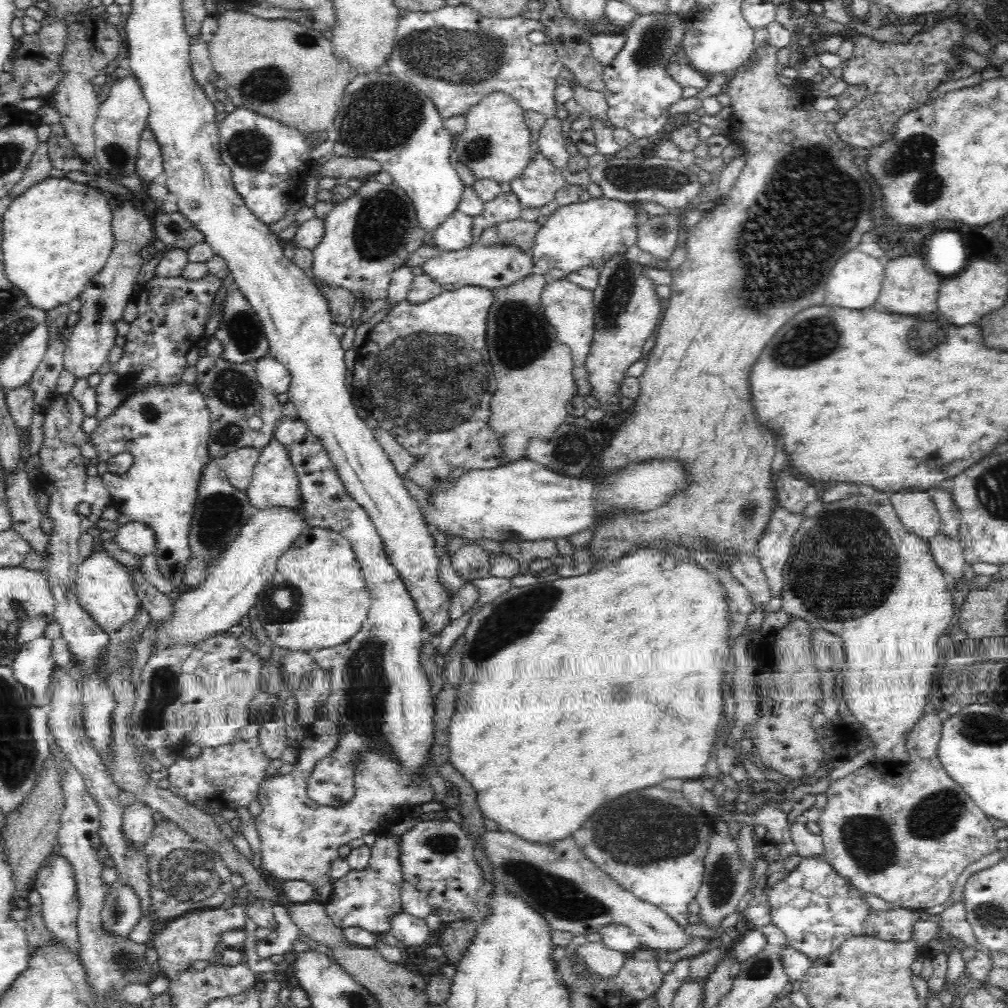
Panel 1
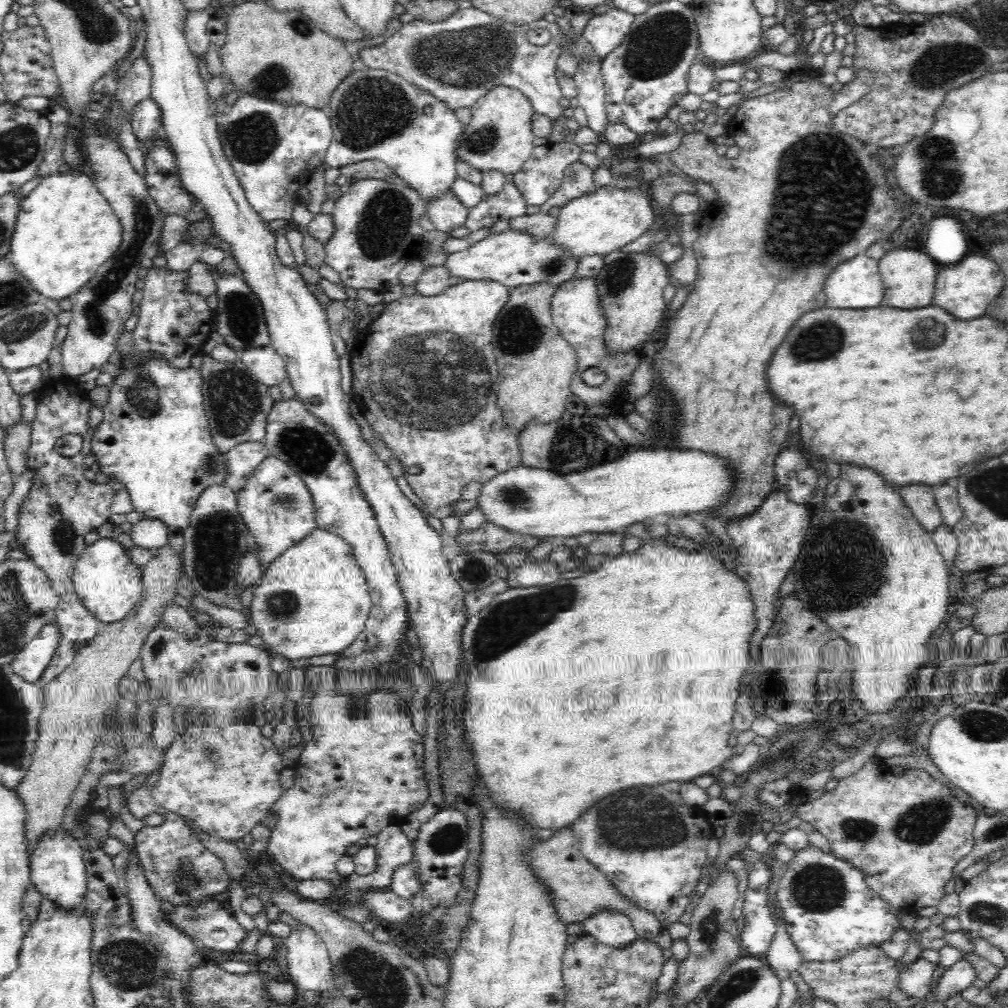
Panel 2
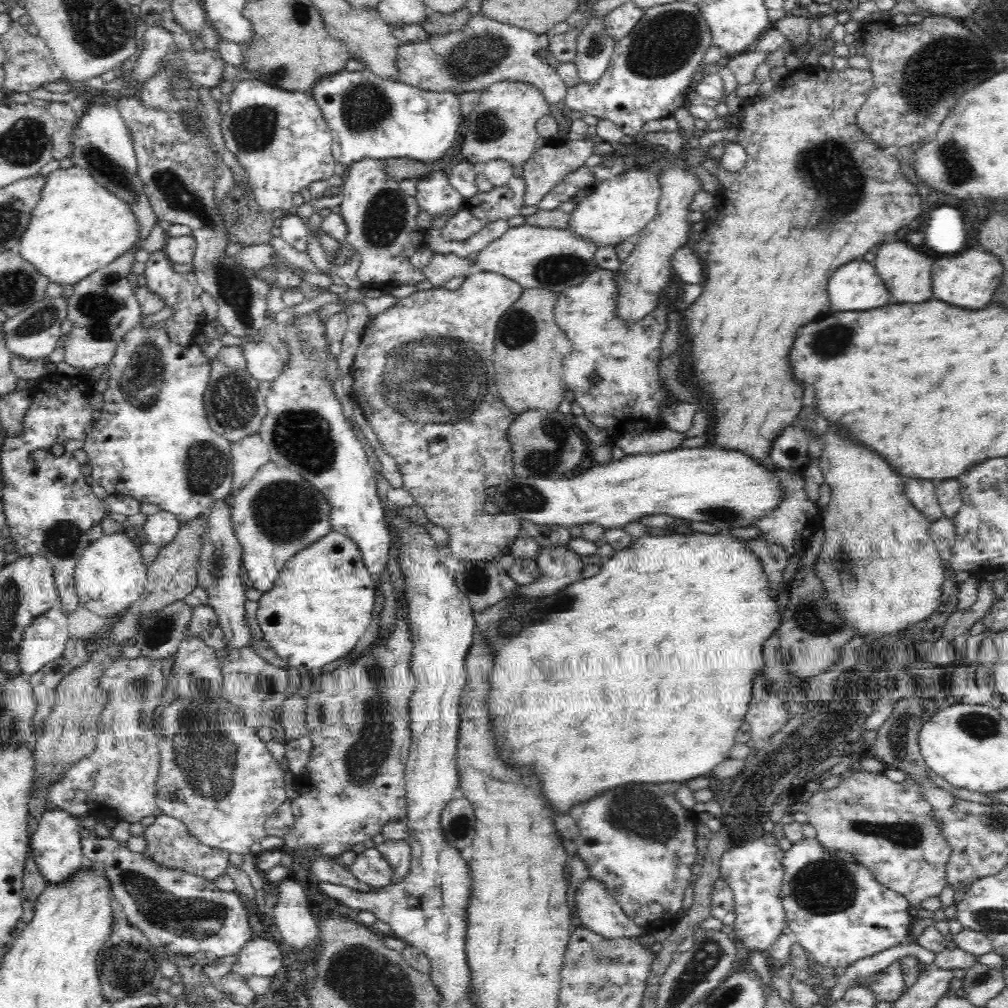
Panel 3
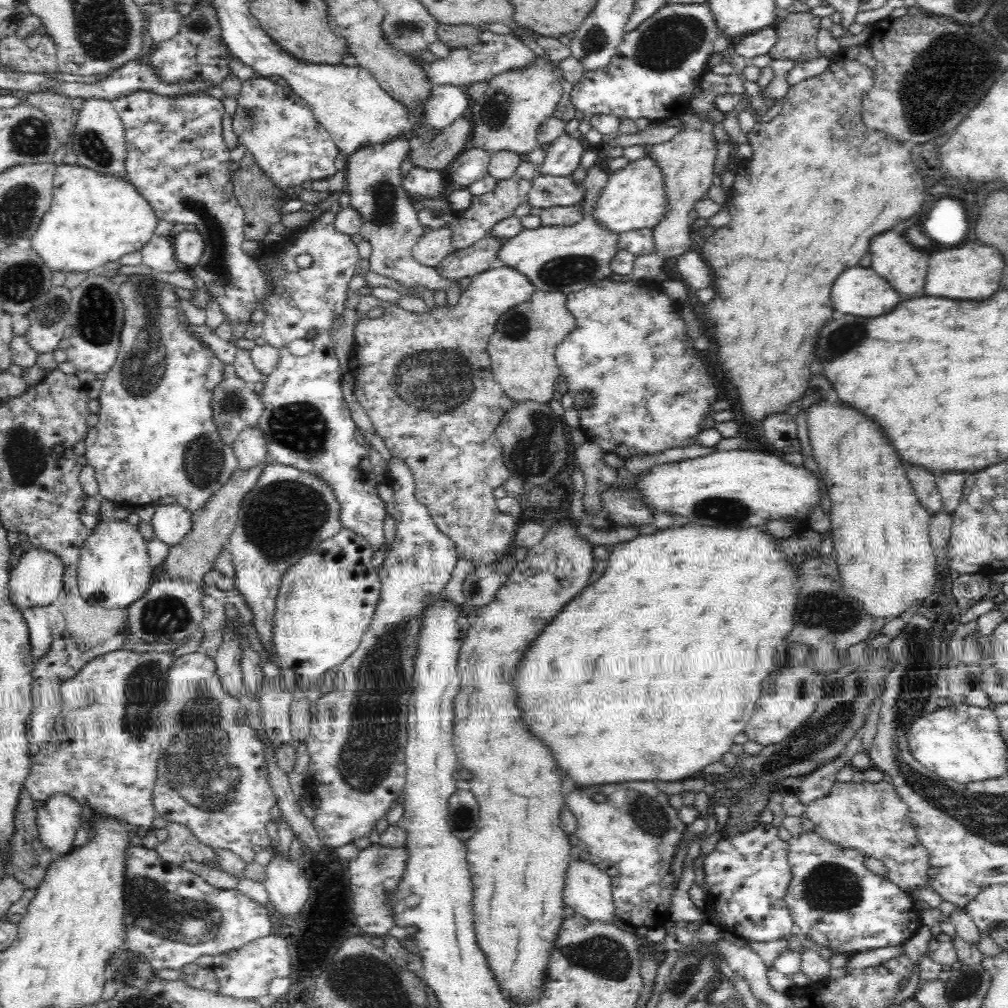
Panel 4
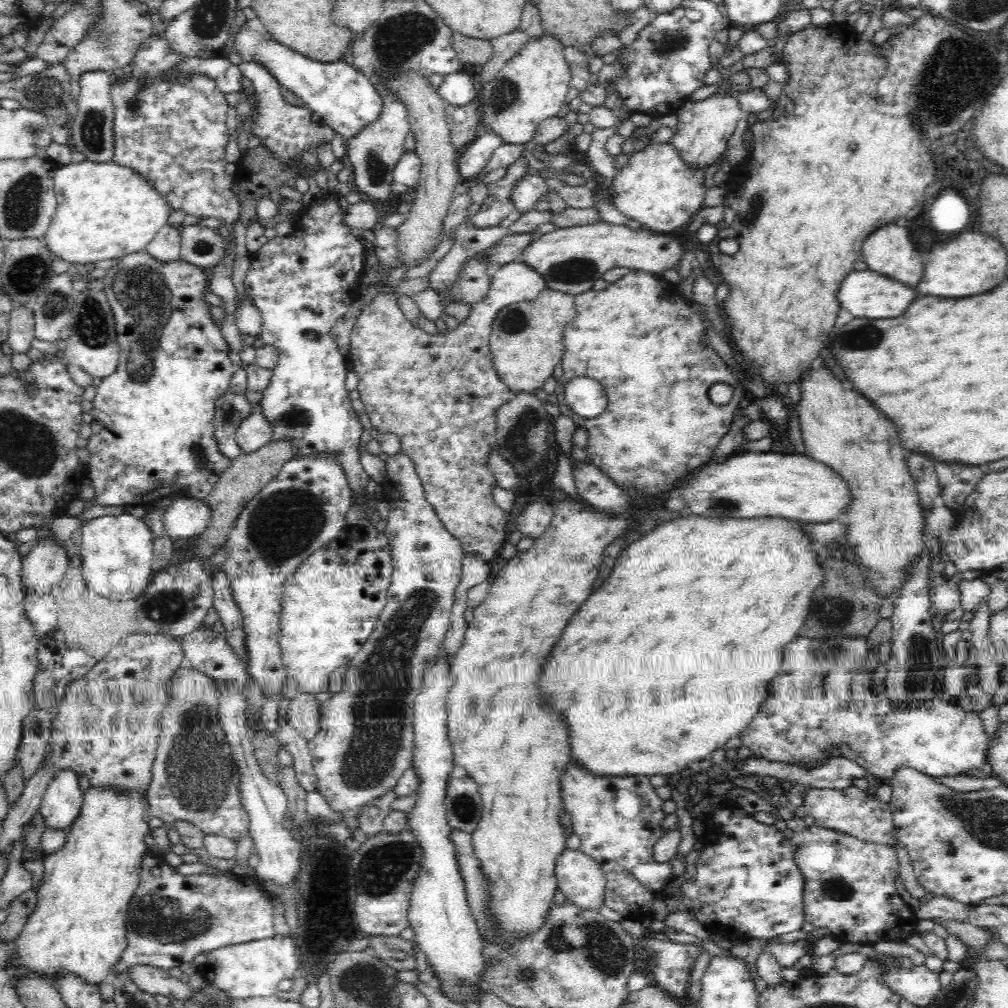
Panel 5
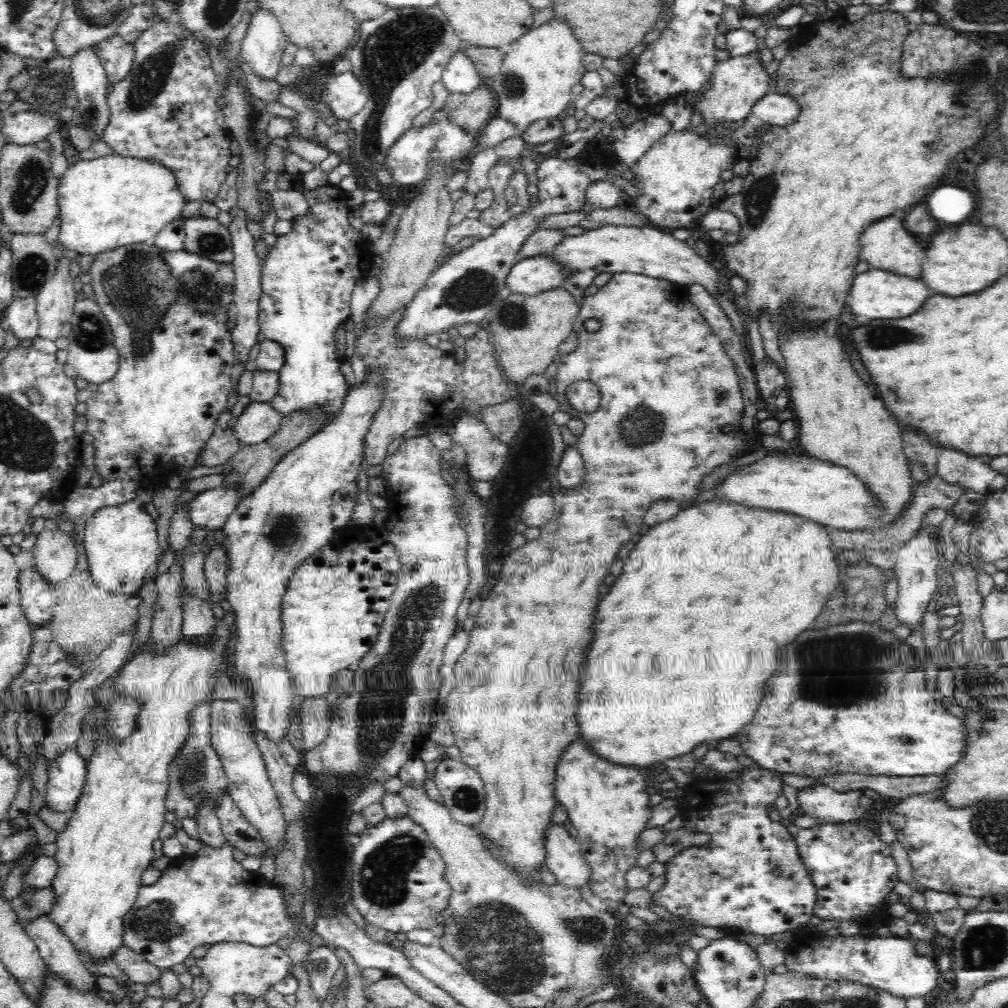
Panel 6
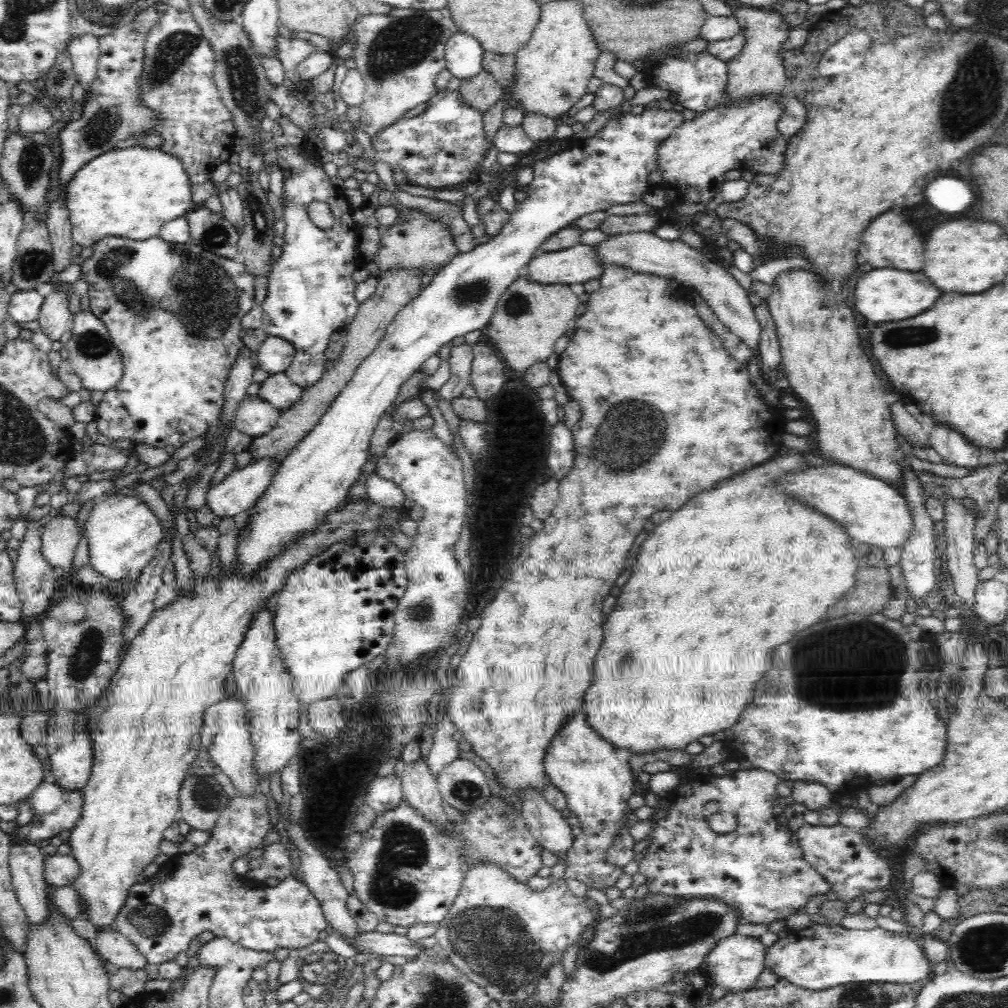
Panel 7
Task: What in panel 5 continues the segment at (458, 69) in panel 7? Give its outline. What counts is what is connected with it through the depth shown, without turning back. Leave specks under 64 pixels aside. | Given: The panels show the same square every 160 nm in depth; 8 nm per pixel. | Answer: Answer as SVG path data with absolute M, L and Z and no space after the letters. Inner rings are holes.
M454 72L444 75L437 93L449 106L464 106L477 100L479 89L475 79L465 72Z

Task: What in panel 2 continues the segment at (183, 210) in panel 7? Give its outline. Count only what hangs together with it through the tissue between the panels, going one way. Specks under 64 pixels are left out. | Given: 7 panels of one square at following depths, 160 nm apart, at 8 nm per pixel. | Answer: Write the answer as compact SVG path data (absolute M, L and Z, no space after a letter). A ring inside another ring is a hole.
M87 170L54 172L42 178L34 190L19 202L16 220L13 226L8 259L16 272L42 297L52 300L64 300L76 294L83 284L96 276L101 264L104 264L121 243L121 228L110 203L95 187Z

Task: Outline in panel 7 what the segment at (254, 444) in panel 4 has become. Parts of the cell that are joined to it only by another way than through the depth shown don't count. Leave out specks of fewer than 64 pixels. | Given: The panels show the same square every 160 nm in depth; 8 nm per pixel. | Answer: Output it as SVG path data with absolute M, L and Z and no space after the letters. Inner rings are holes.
M257 395L248 396L238 404L232 428L250 438L258 438L277 425L281 411Z

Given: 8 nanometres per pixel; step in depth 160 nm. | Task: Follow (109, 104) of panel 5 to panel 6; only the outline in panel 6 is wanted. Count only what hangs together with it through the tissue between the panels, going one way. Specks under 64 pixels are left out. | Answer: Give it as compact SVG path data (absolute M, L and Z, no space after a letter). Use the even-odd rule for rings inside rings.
M86 46L86 48L78 50L72 56L71 83L74 88L74 95L78 100L78 108L76 108L77 112L80 113L78 124L84 131L93 136L91 140L94 143L98 142L98 140L103 140L104 130L107 128L111 118L107 96L112 84L108 81L108 75L100 62L99 56L93 53L91 47Z

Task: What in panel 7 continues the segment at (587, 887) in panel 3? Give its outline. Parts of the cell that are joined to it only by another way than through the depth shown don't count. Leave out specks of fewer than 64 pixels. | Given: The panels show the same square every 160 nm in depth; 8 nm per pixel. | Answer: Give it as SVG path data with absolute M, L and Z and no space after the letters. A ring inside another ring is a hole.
M535 790L527 793L523 799L521 813L528 831L540 847L565 859L565 854L572 850L575 842L572 827L562 814L548 805L543 794L536 793Z

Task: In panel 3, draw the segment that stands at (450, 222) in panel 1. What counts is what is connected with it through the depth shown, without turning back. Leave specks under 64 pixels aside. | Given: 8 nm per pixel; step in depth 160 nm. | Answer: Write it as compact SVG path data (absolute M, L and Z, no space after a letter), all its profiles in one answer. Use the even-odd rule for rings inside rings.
M444 171L424 174L418 179L416 200L421 210L434 218L452 218L463 206L464 198L452 188Z

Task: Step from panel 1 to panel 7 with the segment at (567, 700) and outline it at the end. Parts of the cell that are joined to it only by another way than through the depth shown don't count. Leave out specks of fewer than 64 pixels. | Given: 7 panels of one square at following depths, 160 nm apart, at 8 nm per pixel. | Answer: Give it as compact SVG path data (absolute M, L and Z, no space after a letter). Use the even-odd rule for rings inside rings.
M788 454L778 456L780 460L768 462L762 466L762 476L756 470L742 474L738 478L728 478L716 490L696 494L688 506L674 512L666 522L658 524L652 534L640 546L636 562L632 564L630 580L620 588L620 596L616 598L614 612L604 620L604 644L598 649L593 660L592 684L587 688L584 696L583 715L588 726L594 733L607 742L615 750L628 750L632 754L648 754L656 750L684 750L691 742L696 742L701 736L716 734L734 726L744 712L744 706L752 702L757 682L770 664L764 664L764 654L774 650L778 644L786 642L792 634L798 634L812 624L816 624L826 610L854 586L857 561L855 560L854 543L843 528L816 511L804 510L804 506L792 506L789 498L780 498L779 488L768 490L773 484L768 482L772 474L780 474L780 470L790 470L792 466L804 466L804 456Z

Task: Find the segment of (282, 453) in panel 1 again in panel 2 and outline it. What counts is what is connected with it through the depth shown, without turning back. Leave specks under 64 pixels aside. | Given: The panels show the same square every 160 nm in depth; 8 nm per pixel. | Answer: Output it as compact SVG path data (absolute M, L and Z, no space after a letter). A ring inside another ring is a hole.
M272 454L256 467L246 486L237 492L236 499L244 525L250 529L253 541L260 545L260 559L266 568L276 555L317 527L313 500L304 481L288 464Z

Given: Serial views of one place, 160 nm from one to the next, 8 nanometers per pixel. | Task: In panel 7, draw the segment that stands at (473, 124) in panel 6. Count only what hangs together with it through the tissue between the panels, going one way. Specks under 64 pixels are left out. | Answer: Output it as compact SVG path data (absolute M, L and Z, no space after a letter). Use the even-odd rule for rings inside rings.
M482 69L474 78L464 80L459 86L459 101L472 110L484 114L488 112L504 94L503 86Z

